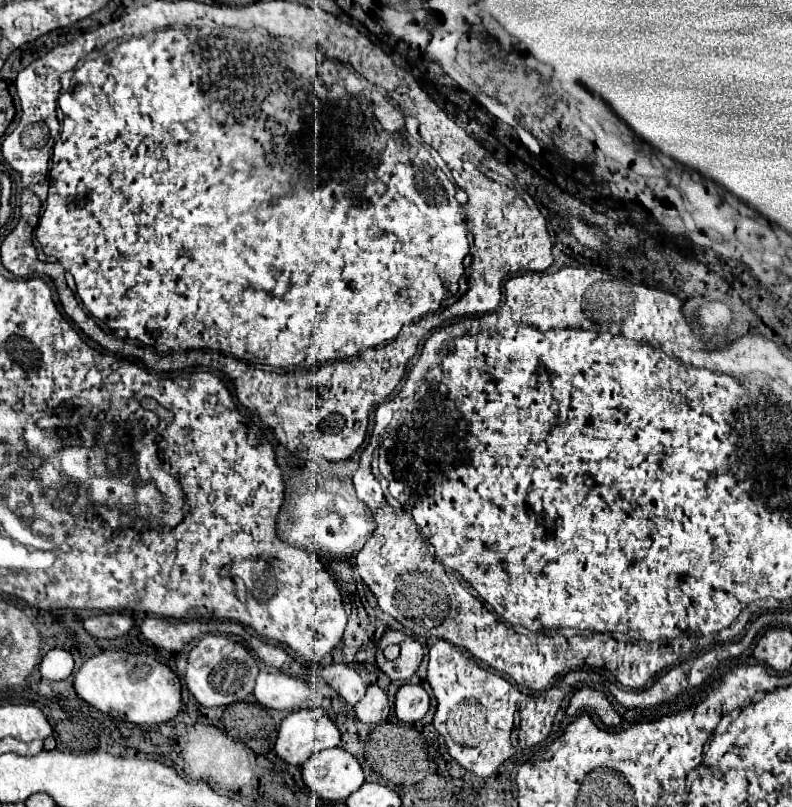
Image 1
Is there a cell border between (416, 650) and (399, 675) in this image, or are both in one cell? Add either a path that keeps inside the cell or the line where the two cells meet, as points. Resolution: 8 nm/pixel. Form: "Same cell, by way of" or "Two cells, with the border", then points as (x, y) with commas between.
Same cell, by way of (411, 665)

